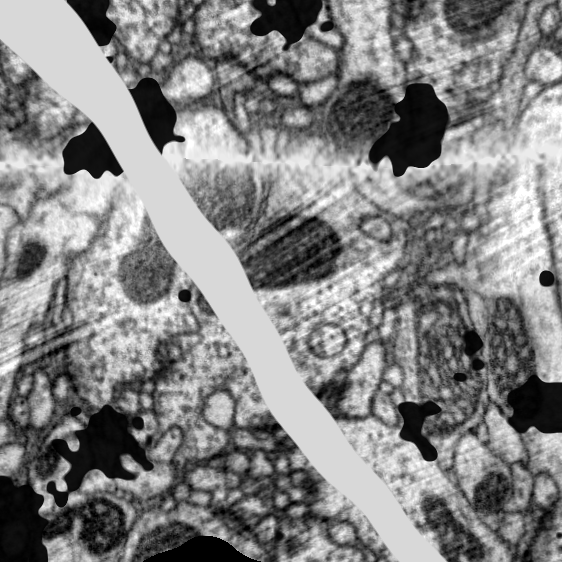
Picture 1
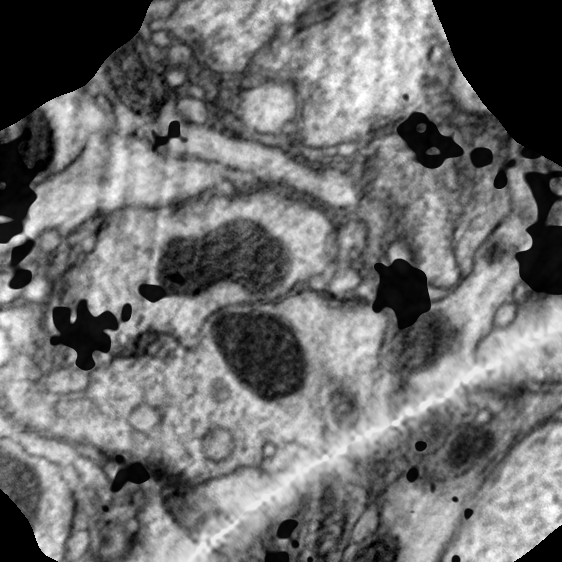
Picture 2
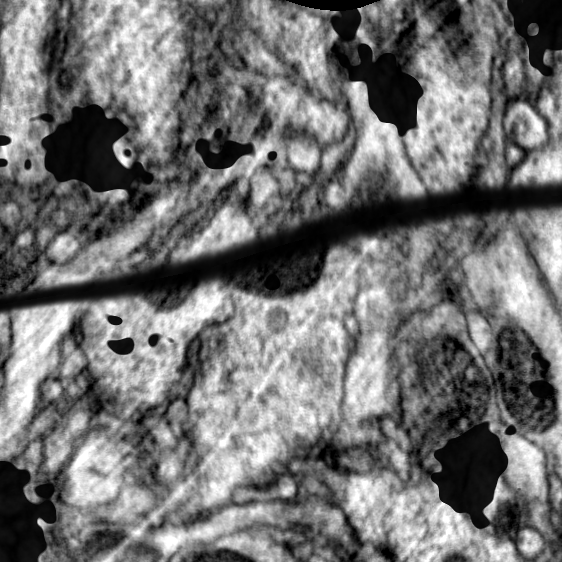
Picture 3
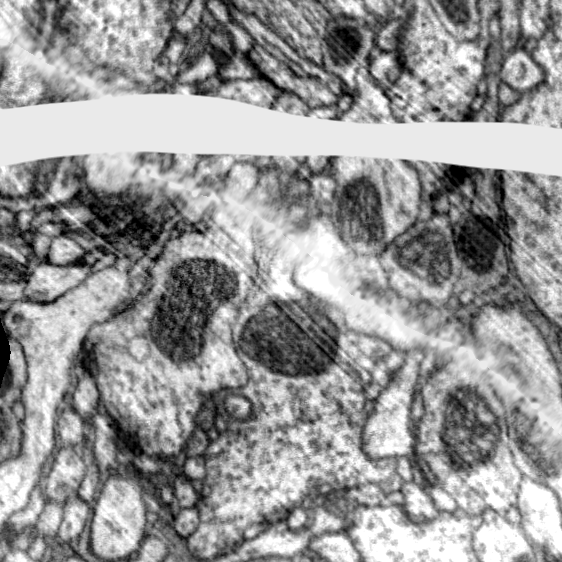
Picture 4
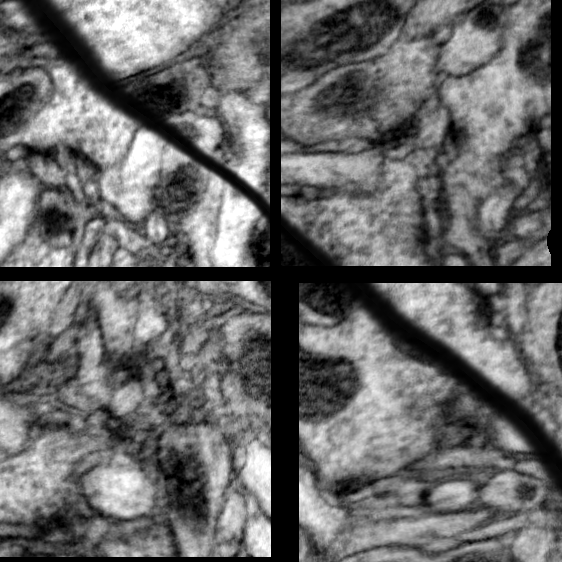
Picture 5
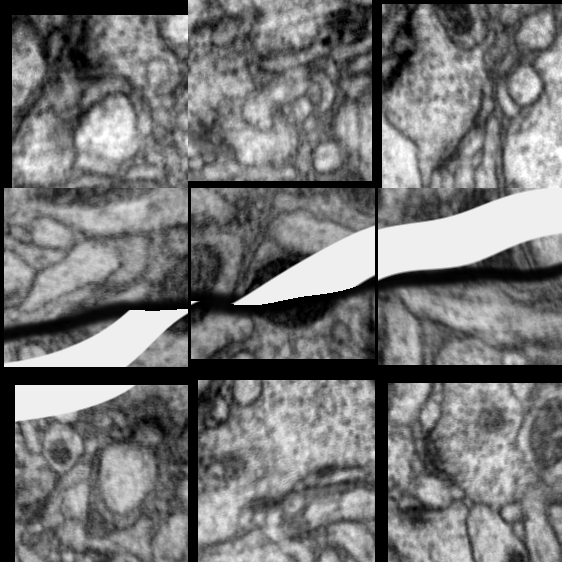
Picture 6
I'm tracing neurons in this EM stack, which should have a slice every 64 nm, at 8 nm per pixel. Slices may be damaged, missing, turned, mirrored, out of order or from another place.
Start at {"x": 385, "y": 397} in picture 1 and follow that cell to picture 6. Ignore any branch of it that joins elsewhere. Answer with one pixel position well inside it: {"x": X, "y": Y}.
{"x": 435, "y": 493}

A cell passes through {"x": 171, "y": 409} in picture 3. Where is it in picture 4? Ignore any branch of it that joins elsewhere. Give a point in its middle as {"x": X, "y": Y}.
{"x": 195, "y": 469}

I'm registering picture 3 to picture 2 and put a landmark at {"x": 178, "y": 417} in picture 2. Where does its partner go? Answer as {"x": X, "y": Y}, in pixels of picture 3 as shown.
{"x": 271, "y": 380}

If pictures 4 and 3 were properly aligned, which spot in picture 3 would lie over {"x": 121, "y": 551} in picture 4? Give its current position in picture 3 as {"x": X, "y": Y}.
{"x": 99, "y": 495}

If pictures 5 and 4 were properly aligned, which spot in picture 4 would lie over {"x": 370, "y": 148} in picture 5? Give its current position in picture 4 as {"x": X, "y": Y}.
{"x": 413, "y": 444}

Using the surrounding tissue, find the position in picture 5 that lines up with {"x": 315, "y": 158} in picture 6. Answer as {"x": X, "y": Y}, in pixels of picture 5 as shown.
{"x": 158, "y": 238}

